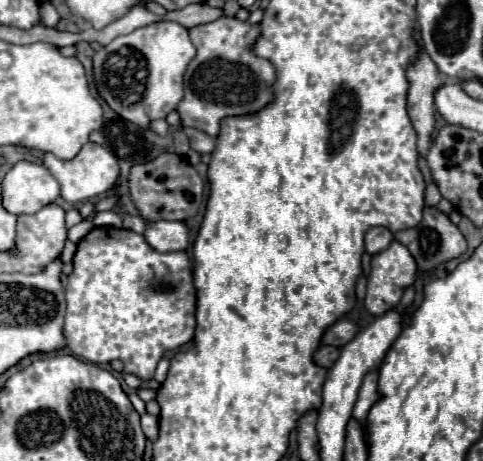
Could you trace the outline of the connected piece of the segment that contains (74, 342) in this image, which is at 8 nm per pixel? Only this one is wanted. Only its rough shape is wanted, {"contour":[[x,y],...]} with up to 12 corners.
{"contour":[[93,227],[67,283],[73,355],[149,381],[193,339],[185,251]]}

